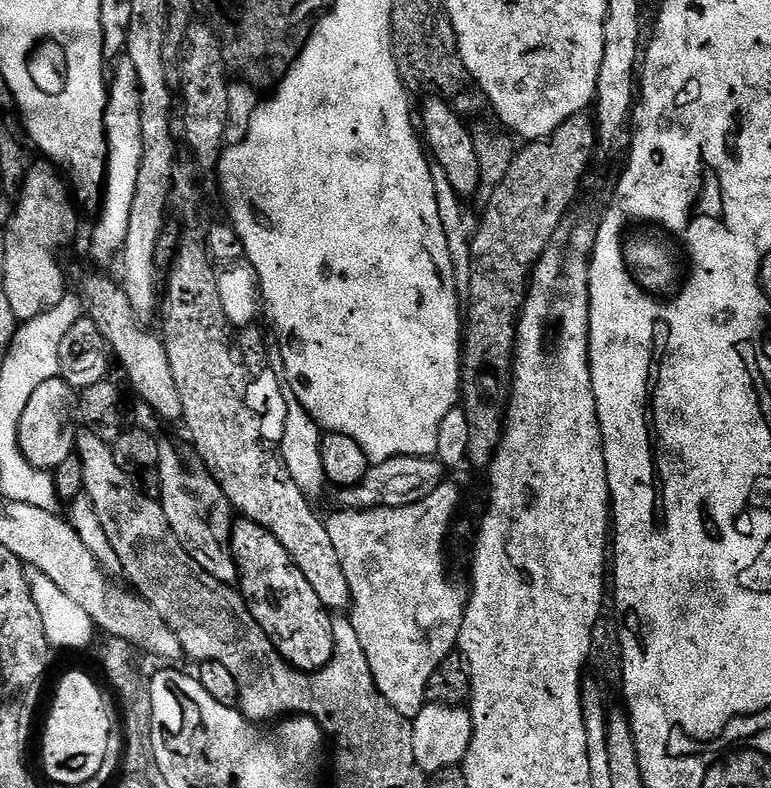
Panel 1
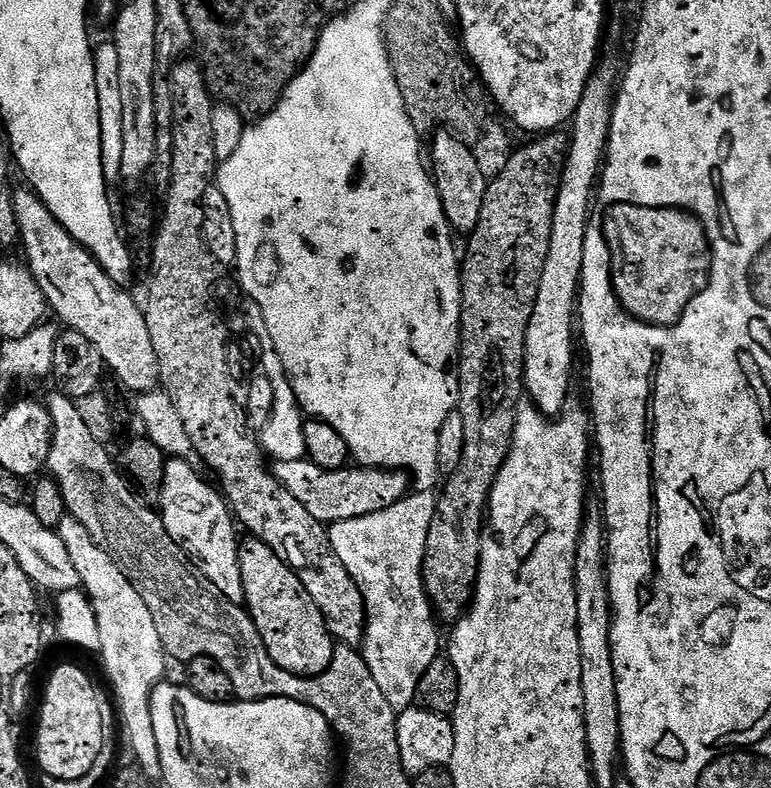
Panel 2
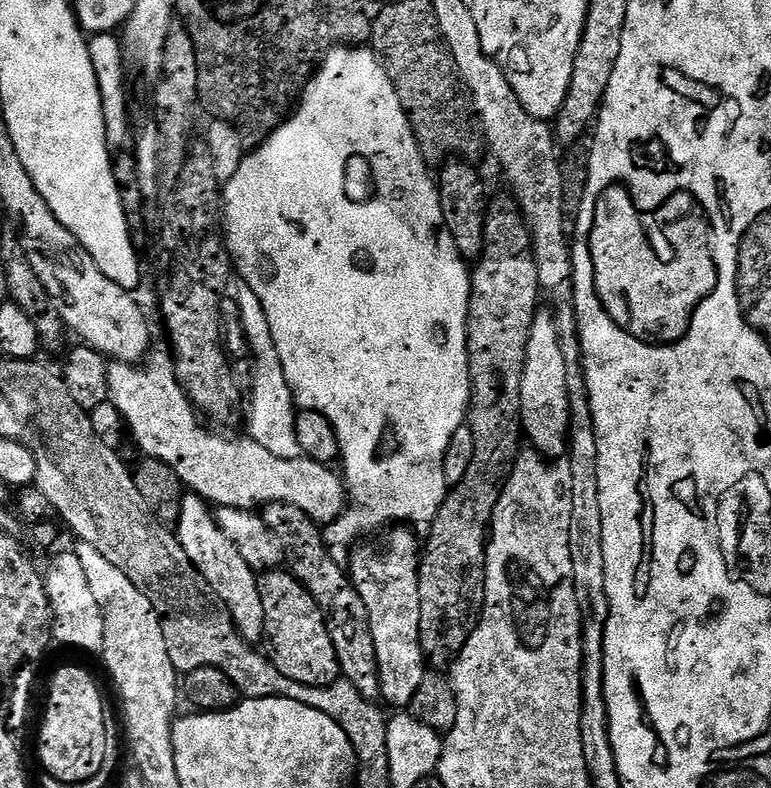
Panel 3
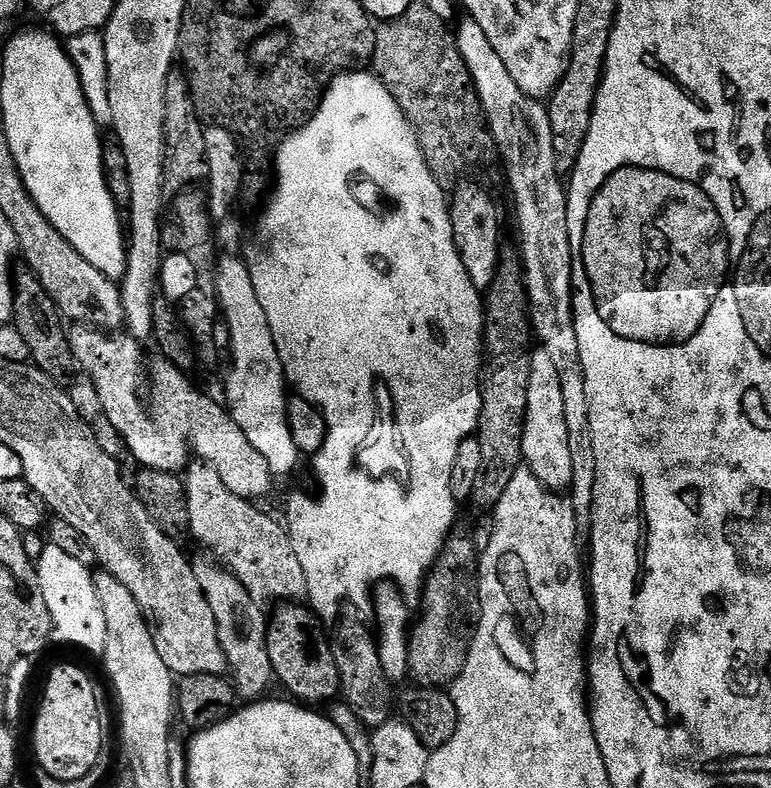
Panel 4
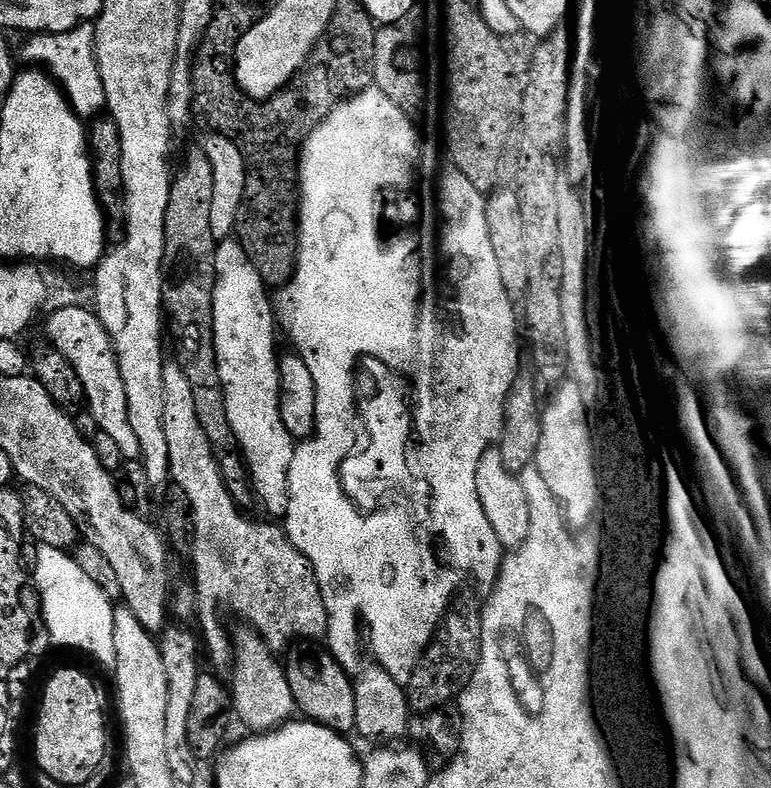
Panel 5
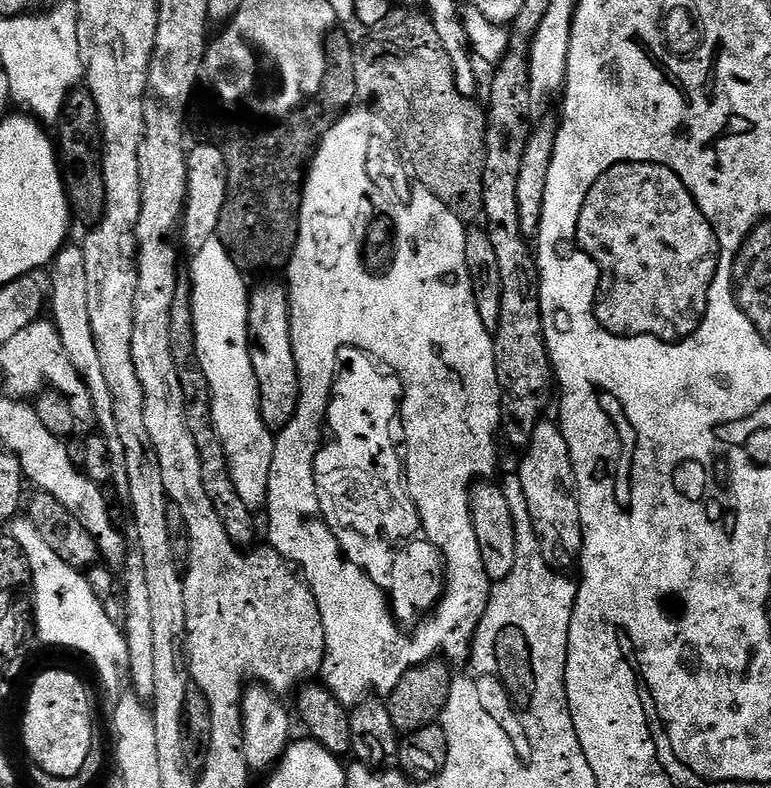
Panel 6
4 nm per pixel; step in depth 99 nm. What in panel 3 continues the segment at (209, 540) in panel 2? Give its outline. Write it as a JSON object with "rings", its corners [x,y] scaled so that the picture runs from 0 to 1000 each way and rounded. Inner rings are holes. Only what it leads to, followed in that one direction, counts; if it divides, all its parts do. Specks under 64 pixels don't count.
{"rings":[[[244,627],[235,633],[232,641],[233,657],[226,666],[233,699],[250,718],[259,725],[266,742],[274,755],[288,768],[292,777],[301,783],[313,807],[323,815],[332,815],[342,807],[342,775],[337,759],[333,727],[322,717],[309,698],[288,678],[280,665],[276,646],[253,627]]]}

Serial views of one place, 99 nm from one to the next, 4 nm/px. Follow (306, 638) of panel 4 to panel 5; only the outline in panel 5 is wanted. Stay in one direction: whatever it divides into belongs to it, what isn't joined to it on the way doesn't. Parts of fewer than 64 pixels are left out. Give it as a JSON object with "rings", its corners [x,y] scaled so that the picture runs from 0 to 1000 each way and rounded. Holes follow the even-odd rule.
{"rings":[[[377,827],[372,829],[375,830],[374,843],[367,844],[367,850],[368,859],[376,868],[376,881],[381,883],[388,907],[407,919],[431,924],[438,930],[455,930],[459,925],[458,864],[446,854],[450,852],[441,846],[435,836],[425,835],[420,848],[414,848],[402,829]]]}

